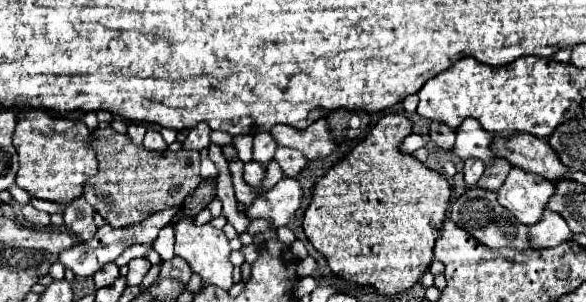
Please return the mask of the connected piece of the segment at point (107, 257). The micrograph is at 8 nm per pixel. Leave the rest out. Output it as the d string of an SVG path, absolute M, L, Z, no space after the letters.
M178 207L166 209L166 211L158 211L158 213L150 215L150 217L146 217L146 221L142 221L142 223L130 225L130 227L122 227L122 229L114 229L112 225L106 223L106 225L98 227L96 235L94 235L90 241L78 243L78 245L62 251L62 253L58 255L58 257L60 257L60 263L62 263L66 269L72 269L72 271L76 273L76 277L90 277L90 275L94 275L102 265L114 261L126 247L130 247L130 245L134 245L134 243L152 243L152 241L158 237L158 231L174 219L176 211L178 211Z

